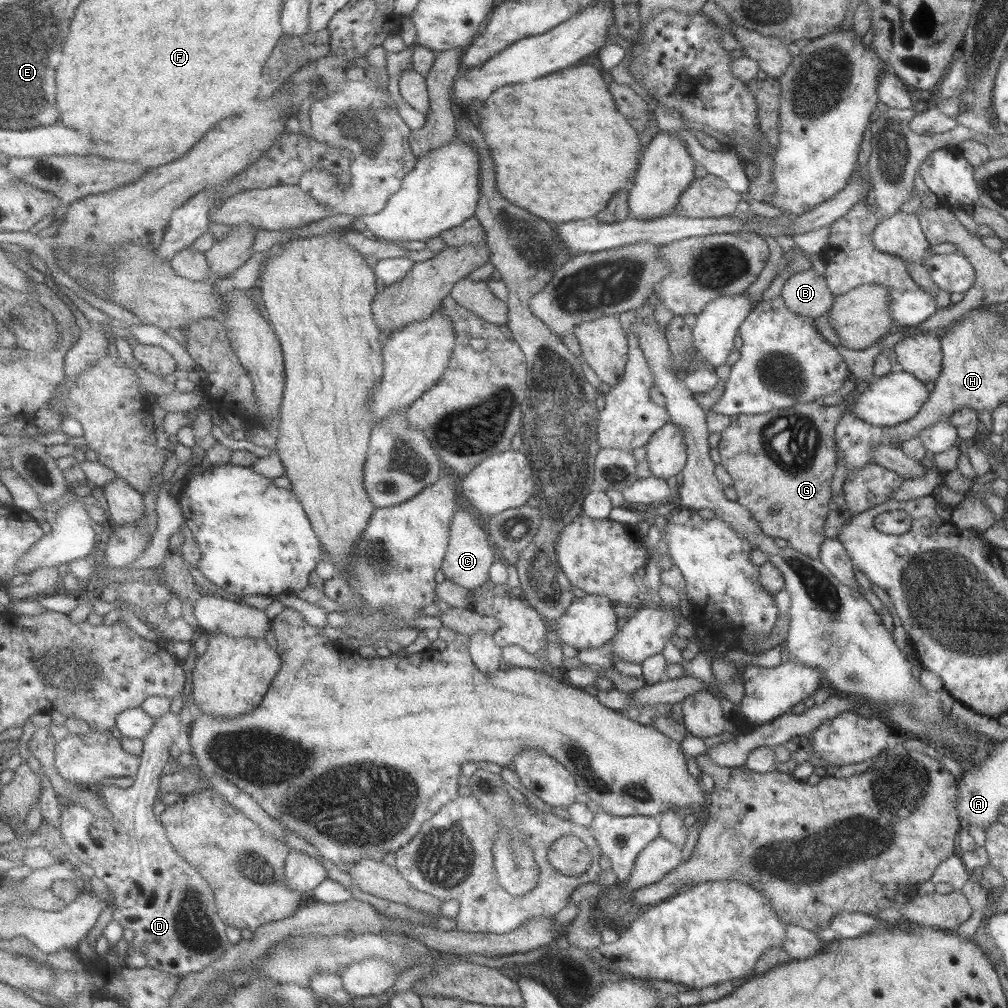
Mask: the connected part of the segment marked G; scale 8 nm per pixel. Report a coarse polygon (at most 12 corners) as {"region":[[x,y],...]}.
{"region":[[851,401],[737,415],[736,503],[812,559]]}

